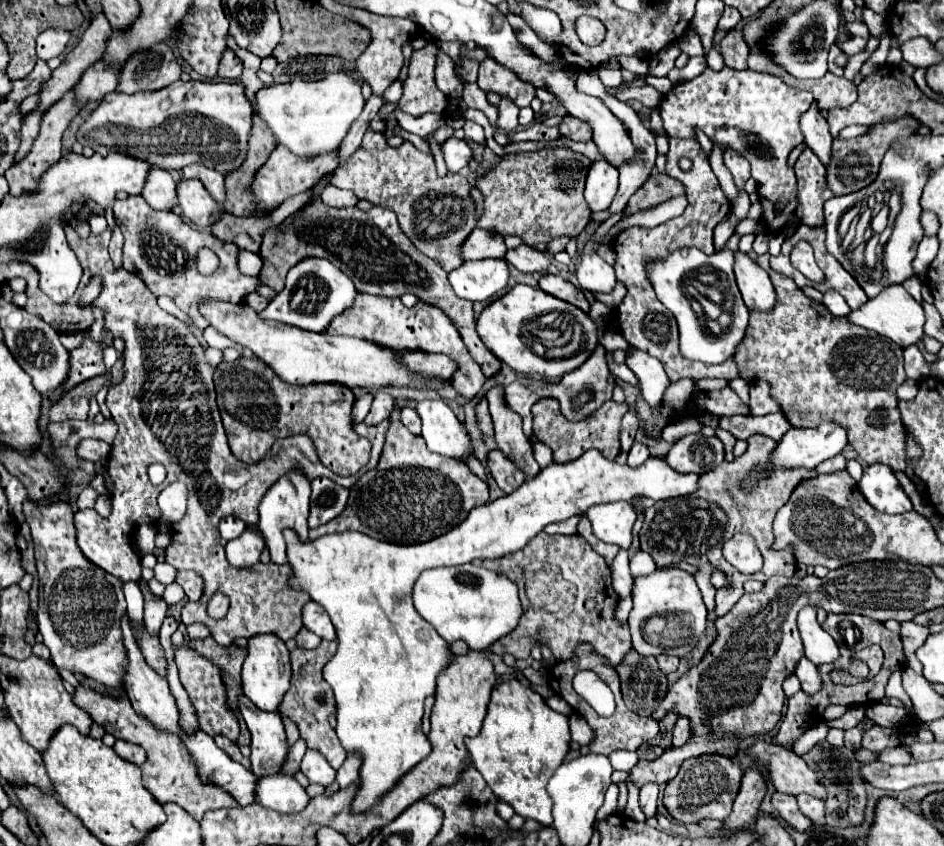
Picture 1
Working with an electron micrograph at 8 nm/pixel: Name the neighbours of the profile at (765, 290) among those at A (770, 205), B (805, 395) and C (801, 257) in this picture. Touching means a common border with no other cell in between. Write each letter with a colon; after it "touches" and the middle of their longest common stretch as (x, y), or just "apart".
A: apart
B: touches (773, 288)
C: apart

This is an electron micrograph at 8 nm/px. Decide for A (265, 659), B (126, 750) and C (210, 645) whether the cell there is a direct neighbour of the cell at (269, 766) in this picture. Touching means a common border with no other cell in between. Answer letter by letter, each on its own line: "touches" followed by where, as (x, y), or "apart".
A: touches (256, 705)
B: apart
C: touches (242, 718)

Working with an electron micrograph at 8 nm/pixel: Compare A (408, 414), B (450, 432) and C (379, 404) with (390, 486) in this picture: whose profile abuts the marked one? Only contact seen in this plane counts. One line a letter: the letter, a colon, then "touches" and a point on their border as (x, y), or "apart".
A: touches (405, 425)
B: touches (439, 453)
C: touches (391, 411)

